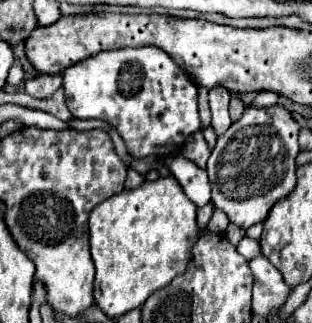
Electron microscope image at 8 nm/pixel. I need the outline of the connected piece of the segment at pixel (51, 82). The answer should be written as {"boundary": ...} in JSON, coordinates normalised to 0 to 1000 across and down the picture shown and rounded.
{"boundary":[[[115,235],[103,248],[83,248],[83,291],[109,303],[160,303],[186,272],[199,266],[199,235]]]}

